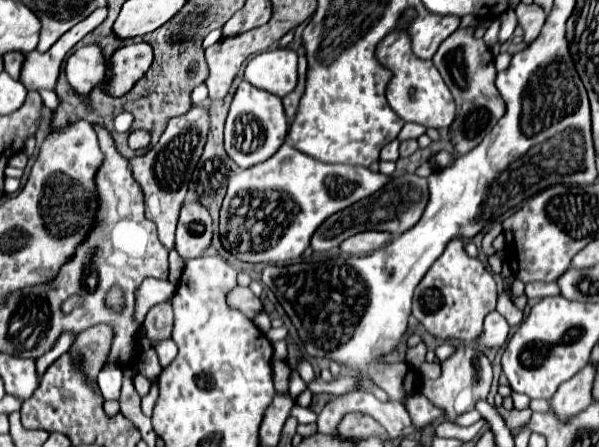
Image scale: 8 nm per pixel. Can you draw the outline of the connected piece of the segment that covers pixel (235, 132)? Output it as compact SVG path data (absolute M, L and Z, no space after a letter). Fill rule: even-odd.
M247 81L239 83L239 89L233 97L227 123L225 123L225 149L229 157L241 167L253 167L257 163L267 161L273 157L279 147L283 145L287 135L287 119L285 119L285 109L281 97L259 89Z

